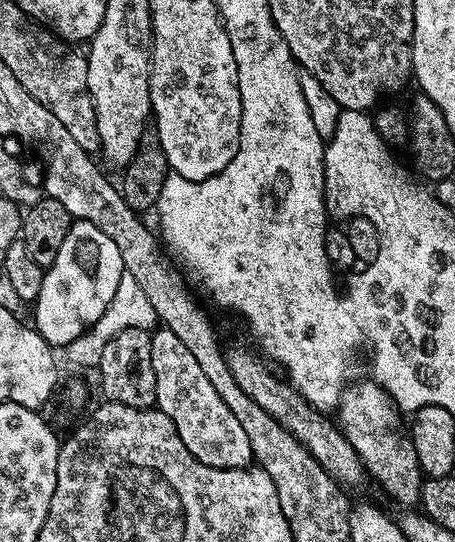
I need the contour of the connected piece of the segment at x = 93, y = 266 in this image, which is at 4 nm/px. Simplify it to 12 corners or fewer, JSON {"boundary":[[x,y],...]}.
{"boundary":[[74,220],[45,269],[33,327],[73,345],[108,310],[124,269],[92,222]]}

